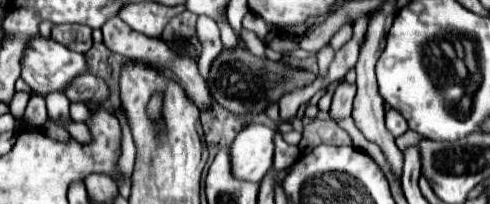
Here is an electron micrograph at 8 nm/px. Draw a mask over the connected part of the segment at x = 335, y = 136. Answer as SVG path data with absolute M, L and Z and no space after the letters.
M311 120L303 130L303 140L299 144L301 152L309 152L319 144L333 144L333 146L349 146L351 136L333 120Z

